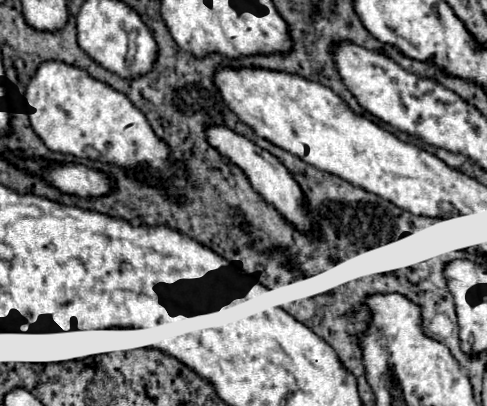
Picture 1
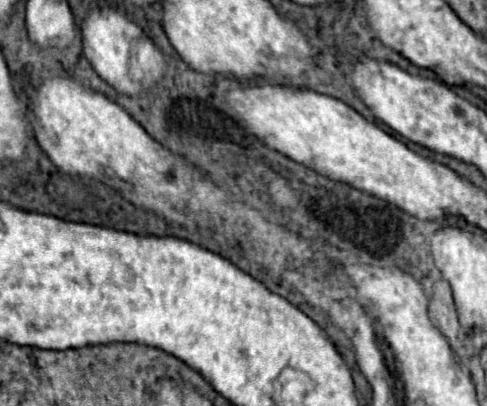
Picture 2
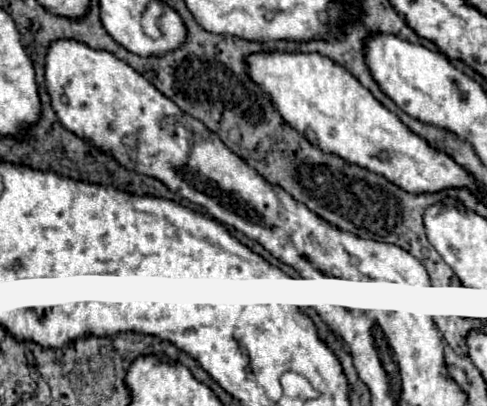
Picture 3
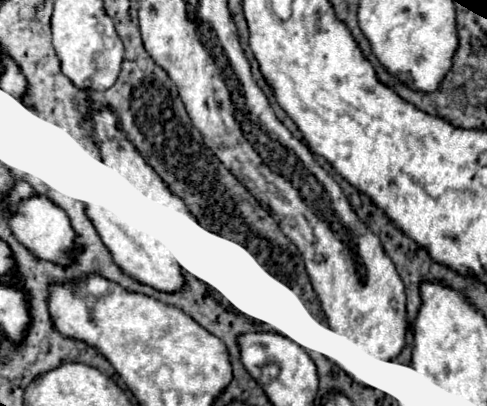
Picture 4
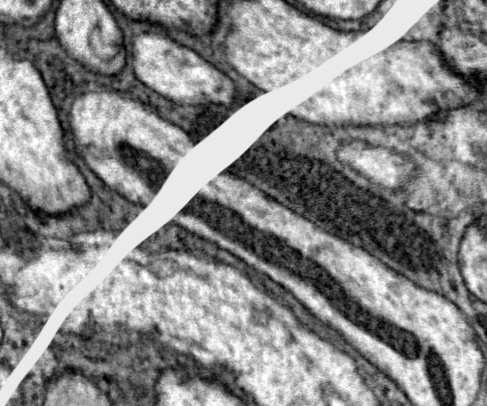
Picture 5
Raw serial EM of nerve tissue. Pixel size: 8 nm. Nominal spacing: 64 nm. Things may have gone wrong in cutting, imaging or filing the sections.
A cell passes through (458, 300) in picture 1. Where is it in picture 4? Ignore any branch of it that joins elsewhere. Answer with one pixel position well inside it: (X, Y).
(89, 51)

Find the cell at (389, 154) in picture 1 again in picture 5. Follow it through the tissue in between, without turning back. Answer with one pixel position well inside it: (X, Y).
(392, 171)

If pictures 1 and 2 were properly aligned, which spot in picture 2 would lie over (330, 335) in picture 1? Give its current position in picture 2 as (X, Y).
(325, 319)

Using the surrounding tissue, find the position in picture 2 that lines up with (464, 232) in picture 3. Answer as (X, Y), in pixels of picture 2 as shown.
(464, 246)

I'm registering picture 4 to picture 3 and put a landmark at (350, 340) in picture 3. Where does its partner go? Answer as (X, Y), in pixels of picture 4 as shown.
(219, 12)

